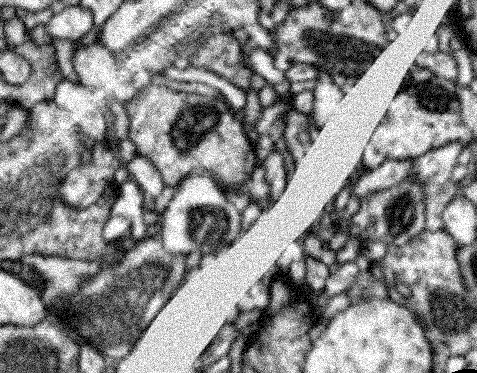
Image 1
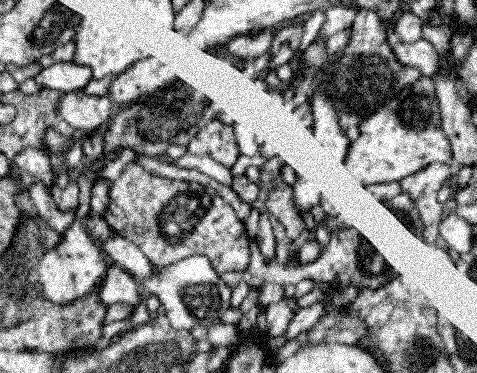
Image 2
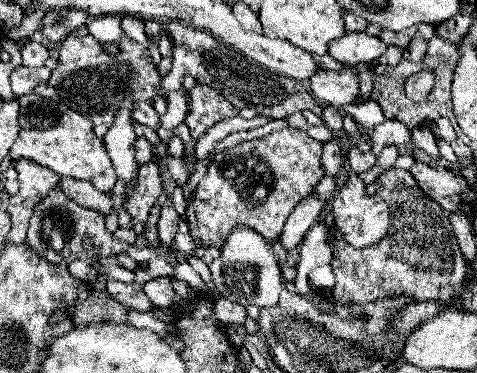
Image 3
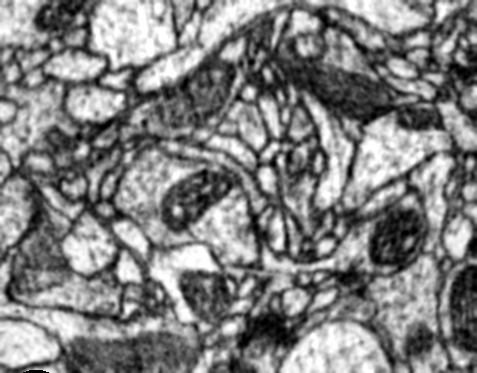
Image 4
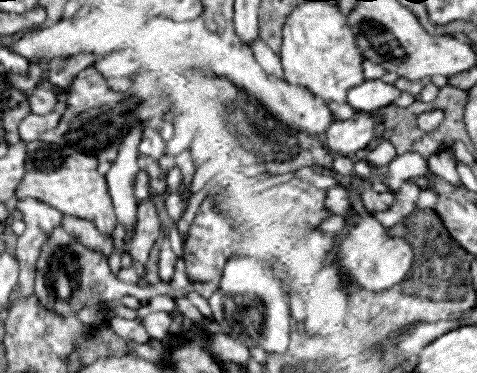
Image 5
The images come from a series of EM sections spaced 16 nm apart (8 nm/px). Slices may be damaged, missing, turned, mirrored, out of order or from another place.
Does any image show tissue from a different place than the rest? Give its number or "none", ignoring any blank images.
none

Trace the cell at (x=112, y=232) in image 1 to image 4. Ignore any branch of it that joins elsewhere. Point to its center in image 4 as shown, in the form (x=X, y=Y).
(x=132, y=292)

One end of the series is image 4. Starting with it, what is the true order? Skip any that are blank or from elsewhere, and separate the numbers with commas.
4, 2, 5, 3, 1

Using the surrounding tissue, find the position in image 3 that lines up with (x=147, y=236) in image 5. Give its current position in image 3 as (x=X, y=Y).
(x=149, y=194)

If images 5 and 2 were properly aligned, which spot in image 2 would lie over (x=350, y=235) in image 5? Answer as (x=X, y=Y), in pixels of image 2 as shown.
(x=92, y=243)

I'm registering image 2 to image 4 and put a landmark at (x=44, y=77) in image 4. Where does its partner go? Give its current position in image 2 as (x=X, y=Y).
(x=37, y=86)

